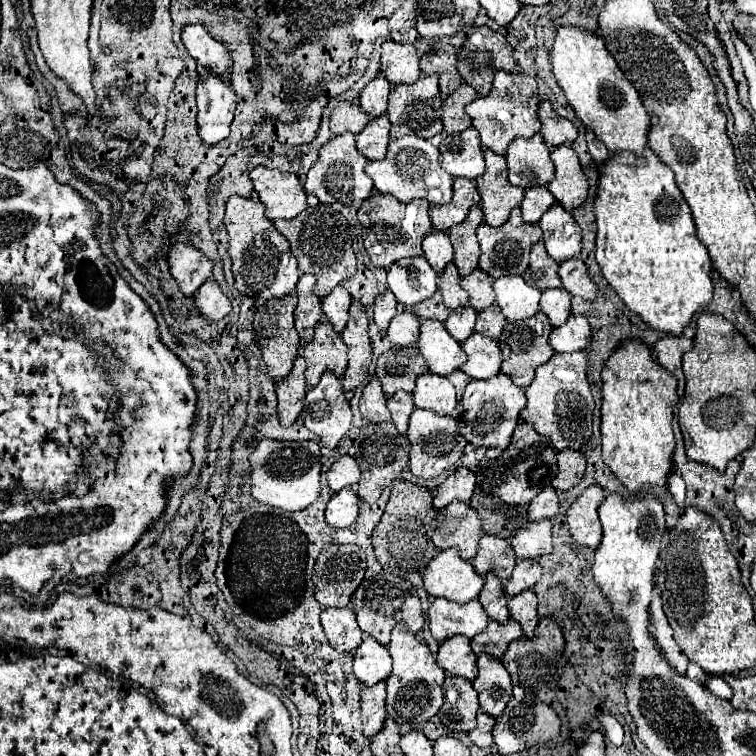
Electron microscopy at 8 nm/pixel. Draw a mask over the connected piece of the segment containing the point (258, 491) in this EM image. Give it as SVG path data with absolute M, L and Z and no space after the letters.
M262 439L250 455L250 495L284 511L302 511L320 495L320 445L314 441Z

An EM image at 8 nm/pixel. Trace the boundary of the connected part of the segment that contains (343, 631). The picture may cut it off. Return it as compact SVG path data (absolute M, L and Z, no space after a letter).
M328 607L322 611L322 629L330 645L342 653L354 651L362 643L362 631L358 631L354 611L350 607Z

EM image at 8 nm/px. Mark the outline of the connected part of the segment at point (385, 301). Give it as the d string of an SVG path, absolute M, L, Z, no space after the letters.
M390 291L376 295L376 299L374 299L374 323L380 329L386 329L390 325L390 319L398 313L396 305L398 305L398 301L394 299L394 295L390 295Z

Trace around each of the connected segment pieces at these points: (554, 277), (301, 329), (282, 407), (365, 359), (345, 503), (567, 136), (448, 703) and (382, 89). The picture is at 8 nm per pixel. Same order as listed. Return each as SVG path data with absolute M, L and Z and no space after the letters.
M536 243L532 247L532 257L530 257L530 265L524 271L524 281L540 291L550 289L550 287L560 287L560 279L558 279L558 263L554 263L554 259L550 259L550 255L546 253L544 243Z
M302 275L296 285L298 307L294 311L294 319L296 319L294 325L302 341L310 341L314 337L314 325L320 323L324 317L320 313L320 299L312 293L314 283L316 283L314 275Z
M296 357L290 375L286 379L282 379L282 383L276 383L278 419L280 419L282 427L292 425L302 413L302 405L304 405L304 397L306 397L304 371L306 371L306 361L302 357Z
M354 301L350 307L350 319L342 331L342 341L348 347L348 369L342 377L342 387L344 391L354 391L364 383L372 355L368 339L368 315L358 301Z
M346 487L332 495L324 511L326 523L334 529L350 527L358 517L358 495L352 487Z
M542 101L538 105L538 119L542 123L542 137L548 147L558 147L558 145L572 145L574 139L578 137L578 129L564 117L556 115L552 105L548 101Z
M448 675L442 685L444 705L440 707L440 721L450 733L468 733L476 727L478 697L470 681Z
M382 75L374 77L366 89L362 89L360 93L360 107L362 111L370 117L376 119L380 115L386 113L386 103L388 103L388 95L390 95L390 83L386 83L386 79L382 79Z

